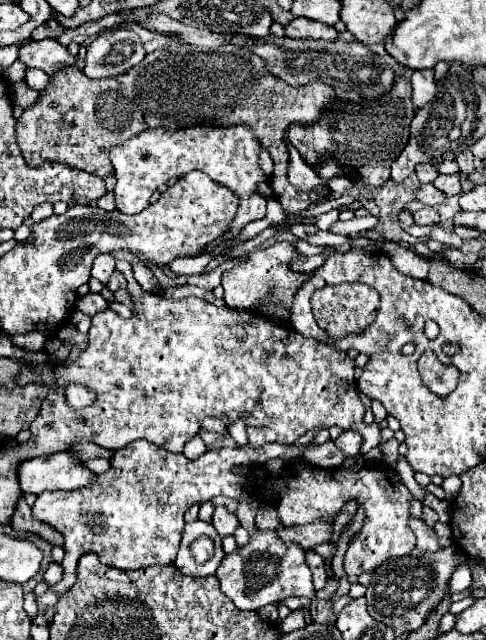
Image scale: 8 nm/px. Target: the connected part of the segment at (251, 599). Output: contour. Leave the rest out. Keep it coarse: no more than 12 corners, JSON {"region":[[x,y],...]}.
{"region":[[256,528],[224,556],[238,610],[314,598],[306,552]]}

